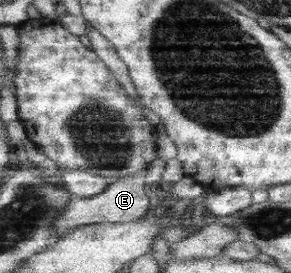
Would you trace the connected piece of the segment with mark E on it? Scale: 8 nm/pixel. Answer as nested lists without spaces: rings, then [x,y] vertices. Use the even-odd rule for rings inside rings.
[[[147,168],[137,174],[111,181],[101,194],[89,198],[73,196],[66,210],[62,212],[61,216],[58,216],[59,220],[54,224],[54,233],[61,237],[63,234],[73,232],[76,228],[88,224],[130,223],[139,220],[149,210],[147,190],[150,187],[145,182],[145,176],[147,176]]]

